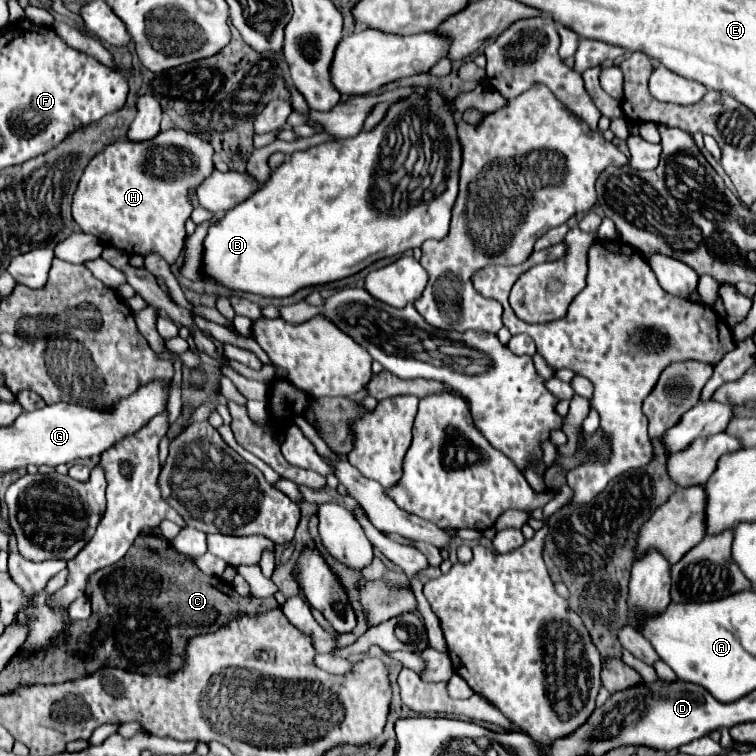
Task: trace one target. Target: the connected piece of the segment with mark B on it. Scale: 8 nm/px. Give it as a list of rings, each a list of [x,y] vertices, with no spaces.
[[[430,90],[430,98],[420,98],[418,94],[414,94],[408,100],[392,104],[386,118],[372,132],[362,130],[354,138],[326,142],[326,144],[308,148],[304,152],[294,152],[292,156],[288,156],[286,162],[274,170],[270,180],[258,192],[254,192],[248,200],[244,200],[242,204],[228,210],[224,214],[224,218],[220,218],[218,222],[214,222],[208,228],[208,236],[204,238],[204,252],[202,252],[202,276],[212,280],[214,284],[226,286],[236,292],[250,292],[250,294],[258,294],[258,296],[266,296],[266,298],[286,298],[286,296],[292,296],[294,292],[298,292],[300,288],[328,284],[328,282],[336,282],[340,278],[352,276],[352,274],[368,268],[370,264],[374,264],[380,258],[398,256],[398,254],[404,254],[406,250],[418,248],[428,238],[442,240],[448,234],[450,210],[456,200],[456,194],[458,194],[458,168],[462,162],[460,142],[456,138],[456,124],[454,124],[448,104],[444,104],[444,102],[446,100],[440,94],[436,94],[434,90]]]

